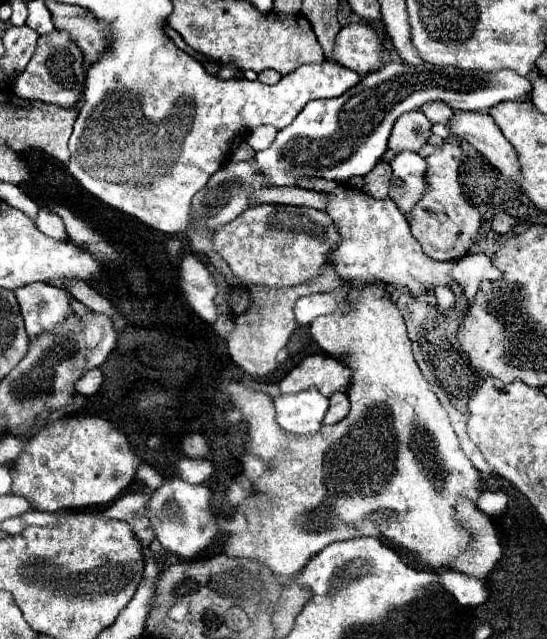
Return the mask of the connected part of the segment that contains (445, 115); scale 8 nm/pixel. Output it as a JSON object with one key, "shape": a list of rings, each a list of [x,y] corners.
{"shape":[[[426,103],[426,107],[422,107],[422,113],[432,123],[442,123],[442,125],[448,125],[448,121],[454,117],[454,111],[444,103]]]}

